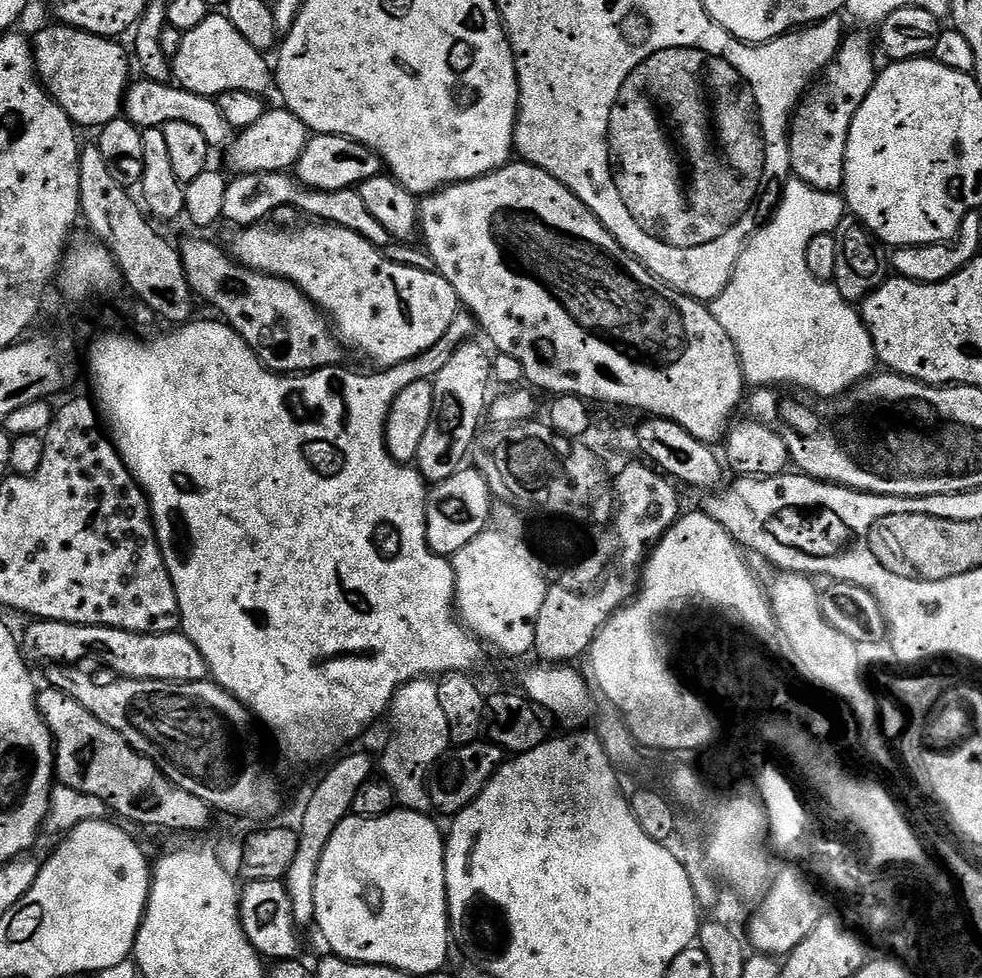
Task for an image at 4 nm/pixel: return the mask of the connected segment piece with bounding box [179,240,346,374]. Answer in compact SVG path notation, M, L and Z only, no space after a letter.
M188 240L185 244L181 243L179 249L193 293L203 303L205 300L221 312L219 315L248 343L267 368L281 374L303 374L315 372L318 368L331 368L343 361L340 359L346 353L345 345L338 339L328 317L289 280L280 276L267 276L265 272L248 268L225 249L223 252L218 245L208 240Z

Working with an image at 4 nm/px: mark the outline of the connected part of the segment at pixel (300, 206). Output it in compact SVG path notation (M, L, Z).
M255 172L233 177L227 186L222 218L230 221L235 227L252 227L265 221L275 210L291 206L304 213L308 218L329 224L342 226L362 234L372 246L381 250L393 243L393 238L384 226L375 221L370 210L363 204L362 196L357 189L343 188L341 191L314 191L300 183L293 175L285 172Z

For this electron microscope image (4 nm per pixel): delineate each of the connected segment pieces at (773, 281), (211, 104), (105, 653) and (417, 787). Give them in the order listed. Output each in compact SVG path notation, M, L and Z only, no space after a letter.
M789 179L770 219L750 237L742 250L726 290L711 301L714 318L718 318L722 330L730 334L730 342L734 342L738 350L744 379L749 385L791 386L814 396L831 398L847 392L877 371L876 347L863 315L844 301L835 283L814 278L810 266L806 266L806 246L822 234L835 233L844 215L846 201L843 195L823 192L801 180Z
M143 78L129 83L124 97L123 111L131 124L143 130L145 128L163 128L166 122L190 122L190 126L198 126L202 134L206 134L209 149L227 149L234 139L234 130L226 118L222 118L222 110L216 105L215 99L210 96L199 96L187 92L185 88L175 83L154 82Z
M33 619L32 624L25 630L24 636L22 632L22 651L29 661L44 660L45 665L50 664L80 664L81 662L88 662L84 660L101 660L106 667L109 668L109 673L115 674L117 677L125 680L165 680L166 682L198 682L199 680L209 679L210 673L208 671L208 663L206 658L202 658L202 654L198 650L198 646L194 646L194 642L190 642L190 638L185 636L183 631L177 630L175 632L127 632L121 628L99 628L98 626L90 626L89 624L67 624L66 622L58 622L57 620L37 620Z
M421 678L403 684L392 695L388 704L387 719L392 719L392 728L396 737L388 744L384 757L378 760L378 768L382 771L382 779L390 782L396 795L397 805L409 812L433 811L432 798L428 789L428 780L432 777L434 766L449 748L453 747L450 734L450 722L442 711L442 702L438 702L438 690L431 679Z

